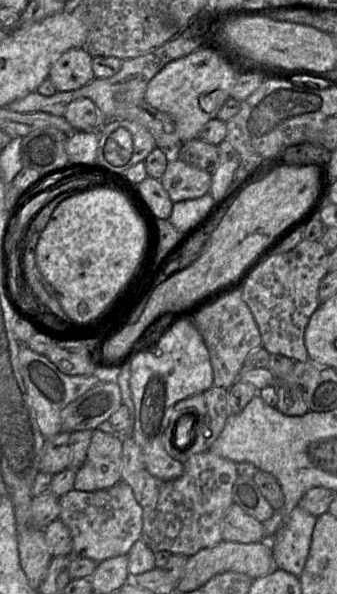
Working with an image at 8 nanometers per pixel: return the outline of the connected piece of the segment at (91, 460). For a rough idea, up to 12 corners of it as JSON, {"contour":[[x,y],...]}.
{"contour":[[94,429],[73,488],[122,480],[122,437]]}

